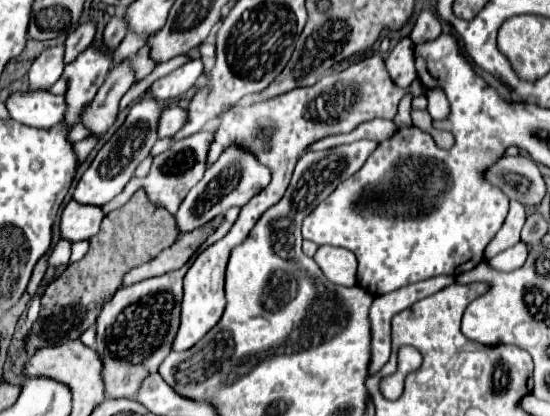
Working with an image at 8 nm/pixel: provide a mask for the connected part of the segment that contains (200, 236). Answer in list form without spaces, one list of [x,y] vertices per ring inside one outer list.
[[[217,216],[209,224],[203,224],[201,228],[179,236],[177,242],[173,246],[169,246],[167,250],[163,250],[157,258],[149,260],[149,262],[145,262],[145,264],[141,264],[137,268],[133,268],[125,276],[123,286],[125,284],[133,284],[133,282],[143,280],[143,278],[153,278],[153,276],[159,276],[159,274],[165,274],[165,272],[181,268],[195,254],[195,250],[207,240],[207,236],[213,234],[219,228],[221,222],[223,222],[223,216]]]

